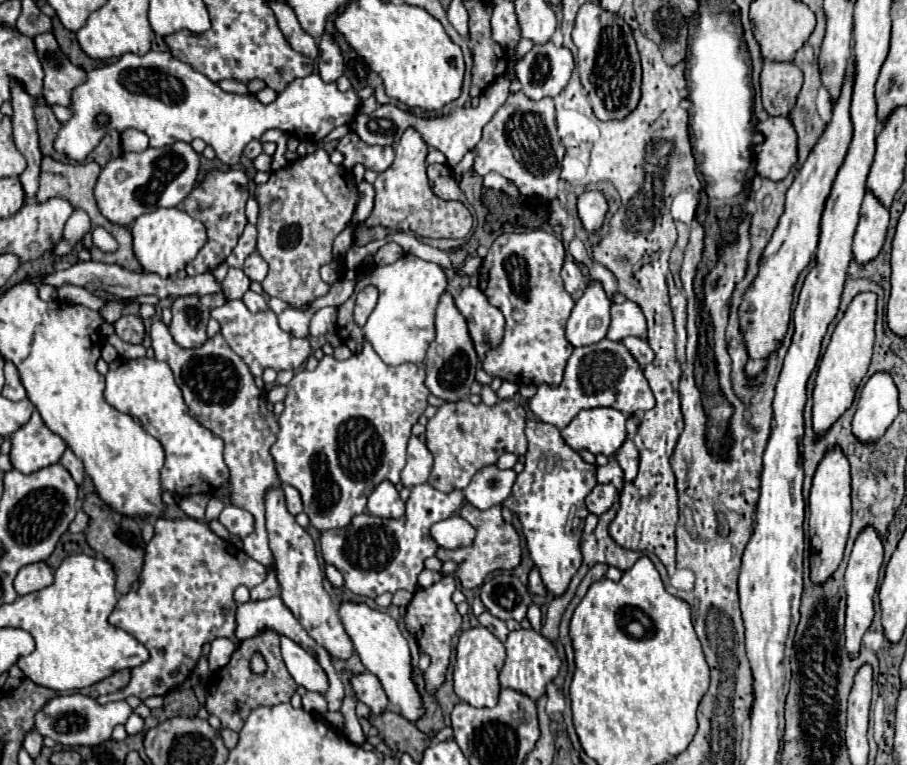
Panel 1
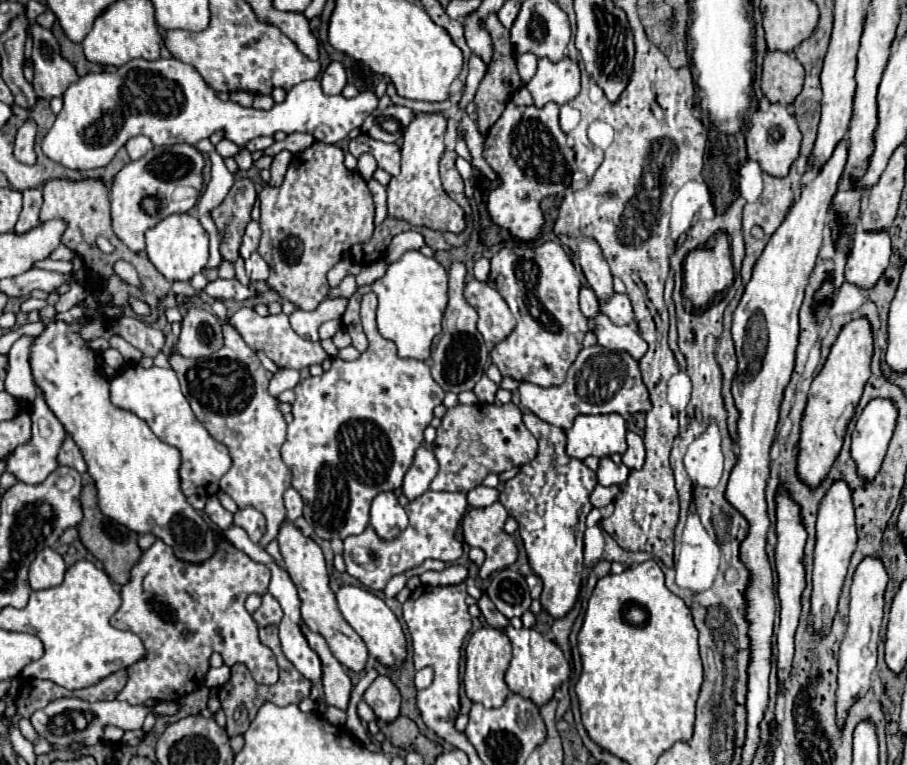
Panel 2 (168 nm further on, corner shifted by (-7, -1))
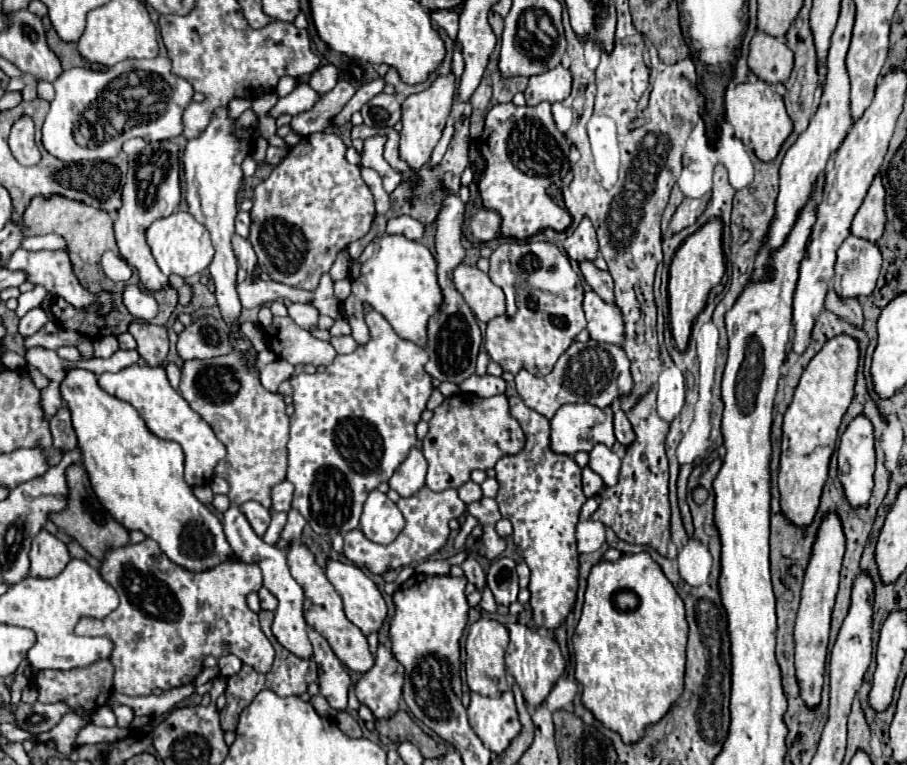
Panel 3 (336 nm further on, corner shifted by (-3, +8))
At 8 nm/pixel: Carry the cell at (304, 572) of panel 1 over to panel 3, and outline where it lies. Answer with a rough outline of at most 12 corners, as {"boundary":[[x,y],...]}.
{"boundary":[[291,543],[287,563],[303,587],[303,613],[337,659],[365,673],[375,659],[345,617],[313,551]]}

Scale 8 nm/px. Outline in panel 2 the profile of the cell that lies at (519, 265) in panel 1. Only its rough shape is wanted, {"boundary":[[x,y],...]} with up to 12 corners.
{"boundary":[[561,244],[503,248],[489,284],[517,326],[503,376],[559,386],[583,348],[581,280]]}

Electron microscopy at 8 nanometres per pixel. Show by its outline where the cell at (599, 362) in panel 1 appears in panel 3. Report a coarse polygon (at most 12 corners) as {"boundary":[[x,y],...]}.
{"boundary":[[571,343],[555,369],[521,369],[527,407],[553,419],[565,403],[609,407],[631,395],[629,359],[613,343]]}

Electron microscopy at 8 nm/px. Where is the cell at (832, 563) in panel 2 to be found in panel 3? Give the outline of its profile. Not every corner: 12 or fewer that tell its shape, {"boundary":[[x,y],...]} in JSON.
{"boundary":[[829,511],[811,549],[795,623],[801,697],[821,701],[845,551]]}

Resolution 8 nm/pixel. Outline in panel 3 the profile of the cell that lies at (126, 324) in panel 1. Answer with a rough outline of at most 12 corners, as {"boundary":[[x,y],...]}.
{"boundary":[[133,321],[129,333],[149,365],[169,353],[167,329]]}

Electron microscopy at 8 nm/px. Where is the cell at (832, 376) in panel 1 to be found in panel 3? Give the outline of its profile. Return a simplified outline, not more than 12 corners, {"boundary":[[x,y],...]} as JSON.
{"boundary":[[829,339],[785,413],[779,493],[809,525],[853,401],[859,341]]}

